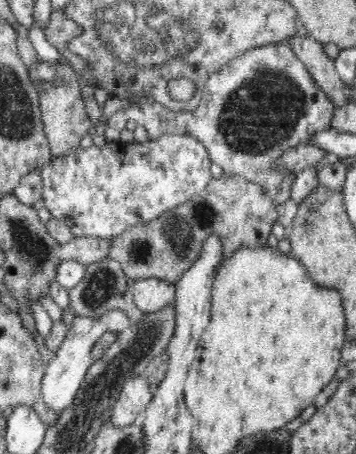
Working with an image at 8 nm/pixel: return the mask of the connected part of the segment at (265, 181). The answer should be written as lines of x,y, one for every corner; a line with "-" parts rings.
273,43
251,49
208,76
201,102
194,108
171,110
154,102
151,97
141,96
141,104
115,112
106,120
107,125
102,134
105,142
119,142
129,119
145,129
148,141
159,141
166,135
193,137
206,148
210,162
220,166
225,175
245,177
249,182
258,184
276,205
287,202
291,199
291,186
297,172
279,169
277,160
305,139
331,131
334,128
335,108
289,43

